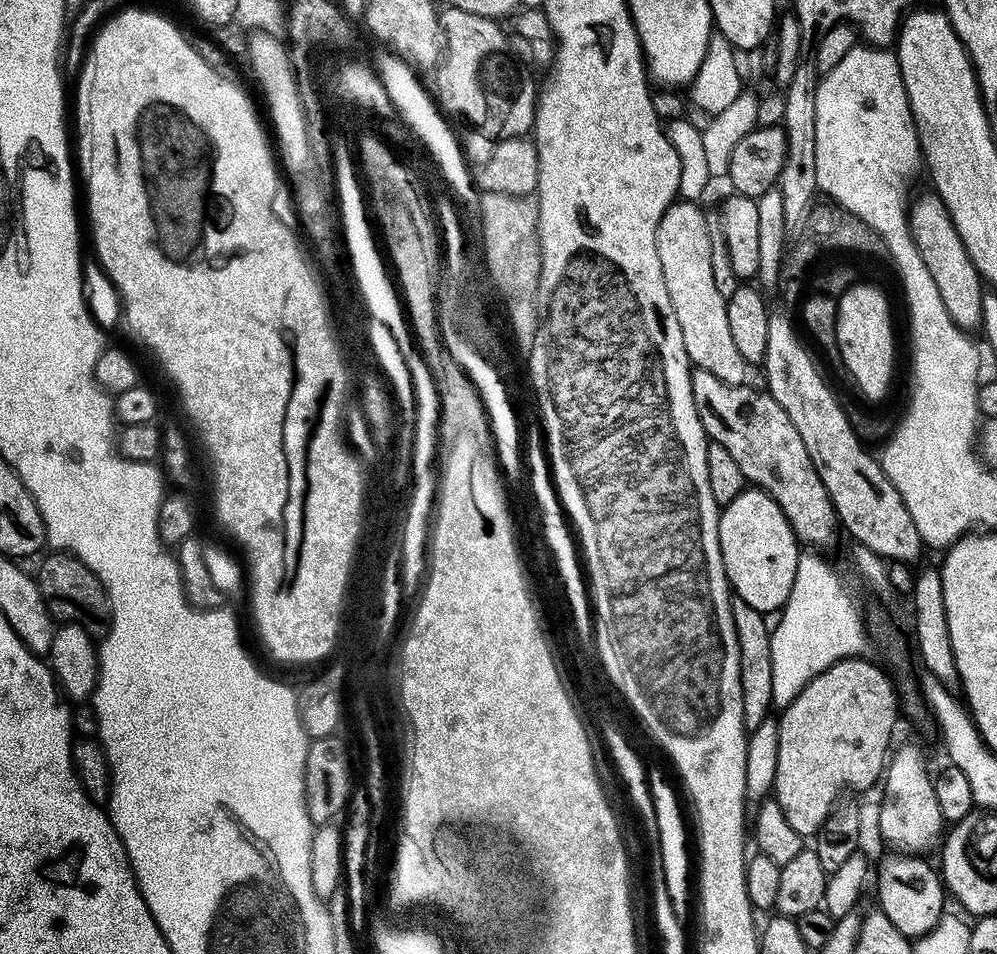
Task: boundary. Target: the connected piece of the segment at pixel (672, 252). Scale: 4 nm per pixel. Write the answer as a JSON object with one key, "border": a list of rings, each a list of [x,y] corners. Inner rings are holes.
{"border":[[[673,202],[662,214],[656,231],[658,258],[662,258],[662,274],[666,274],[666,290],[670,290],[670,302],[678,314],[678,326],[682,326],[682,338],[689,361],[695,367],[709,371],[728,383],[736,380],[745,383],[740,377],[742,354],[734,347],[734,338],[727,328],[726,297],[712,292],[714,280],[684,280],[684,276],[714,276],[712,265],[712,232],[704,217],[701,205],[696,202]],[[684,284],[696,284],[696,288],[684,288]]]}

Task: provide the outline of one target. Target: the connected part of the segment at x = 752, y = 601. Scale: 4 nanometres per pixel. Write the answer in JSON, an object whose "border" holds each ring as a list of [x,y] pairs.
{"border":[[[748,486],[723,505],[720,513],[720,553],[724,573],[728,575],[728,583],[735,596],[765,614],[783,609],[794,586],[802,548],[772,496],[755,486]]]}

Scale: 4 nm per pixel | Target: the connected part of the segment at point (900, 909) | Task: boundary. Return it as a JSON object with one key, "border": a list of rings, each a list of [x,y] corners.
{"border":[[[892,854],[896,856],[888,856],[880,864],[880,882],[878,888],[880,890],[879,911],[886,914],[886,918],[890,918],[890,922],[894,922],[894,926],[898,926],[898,930],[903,936],[909,938],[919,938],[929,932],[936,923],[940,921],[942,913],[945,911],[944,900],[946,901],[946,889],[944,881],[937,869],[927,864],[927,859],[921,858],[916,854]]]}

